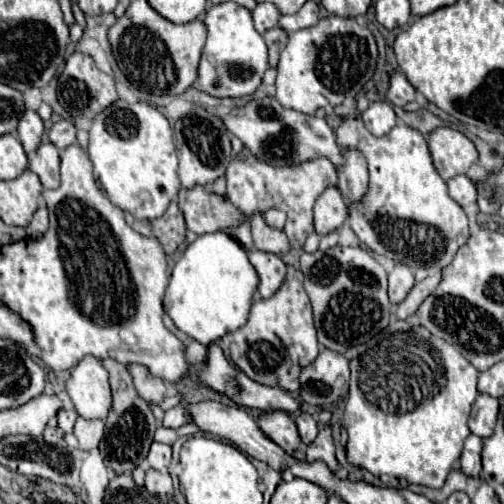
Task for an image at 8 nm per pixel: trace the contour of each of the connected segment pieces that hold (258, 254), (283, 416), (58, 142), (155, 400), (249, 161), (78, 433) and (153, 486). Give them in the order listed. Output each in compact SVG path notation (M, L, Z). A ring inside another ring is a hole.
M261 250L249 252L249 260L261 278L261 284L259 284L261 298L271 298L283 284L283 276L287 272L285 262L279 256L269 254L269 252L261 252Z
M265 412L259 416L257 424L285 452L291 454L301 446L301 436L297 432L297 424L293 422L293 418L287 412L269 412L269 414Z
M57 120L57 122L53 124L53 128L49 130L49 140L51 140L59 150L63 150L63 148L67 148L69 144L75 144L75 142L77 142L75 132L77 132L77 128L75 128L73 122L69 122L69 120Z
M131 364L129 372L133 376L135 390L139 392L139 396L143 400L147 400L149 404L161 404L163 402L167 386L165 386L165 382L161 378L151 376L151 372L141 364Z
M249 150L243 156L235 156L227 168L227 198L245 214L265 212L271 206L287 214L285 234L293 248L303 248L307 236L311 234L311 210L317 196L327 188L337 184L337 172L333 164L325 158L303 162L289 168L275 168L267 162L259 162Z
M77 418L75 428L73 428L75 438L79 440L79 448L81 450L91 450L97 448L103 436L103 422L101 420L85 420L85 418Z
M149 468L147 476L145 476L145 488L165 502L169 502L173 498L173 484L171 484L171 476L167 472Z

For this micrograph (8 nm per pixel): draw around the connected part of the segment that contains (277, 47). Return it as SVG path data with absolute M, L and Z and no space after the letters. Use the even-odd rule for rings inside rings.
M275 26L275 28L267 30L267 32L263 34L263 38L265 38L267 48L269 48L269 66L275 68L277 62L279 62L279 54L281 54L281 50L283 50L285 44L287 44L287 32L283 32L283 28Z

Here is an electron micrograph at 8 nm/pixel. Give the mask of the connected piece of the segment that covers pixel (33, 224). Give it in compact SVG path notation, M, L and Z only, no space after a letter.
M41 206L41 208L35 212L33 220L29 222L29 226L27 226L25 230L27 230L27 236L29 236L29 238L39 238L39 236L43 236L43 234L47 232L47 226L49 226L47 208Z

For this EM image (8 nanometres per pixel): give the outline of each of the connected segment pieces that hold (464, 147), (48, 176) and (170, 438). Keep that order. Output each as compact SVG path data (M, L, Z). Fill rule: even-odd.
M437 128L427 136L433 164L443 180L465 174L479 158L475 144L453 128Z
M51 142L39 146L35 158L29 162L29 168L41 178L43 188L59 186L59 150Z
M159 426L155 432L155 440L157 442L165 442L165 444L173 444L177 440L177 432L173 428L163 428Z

